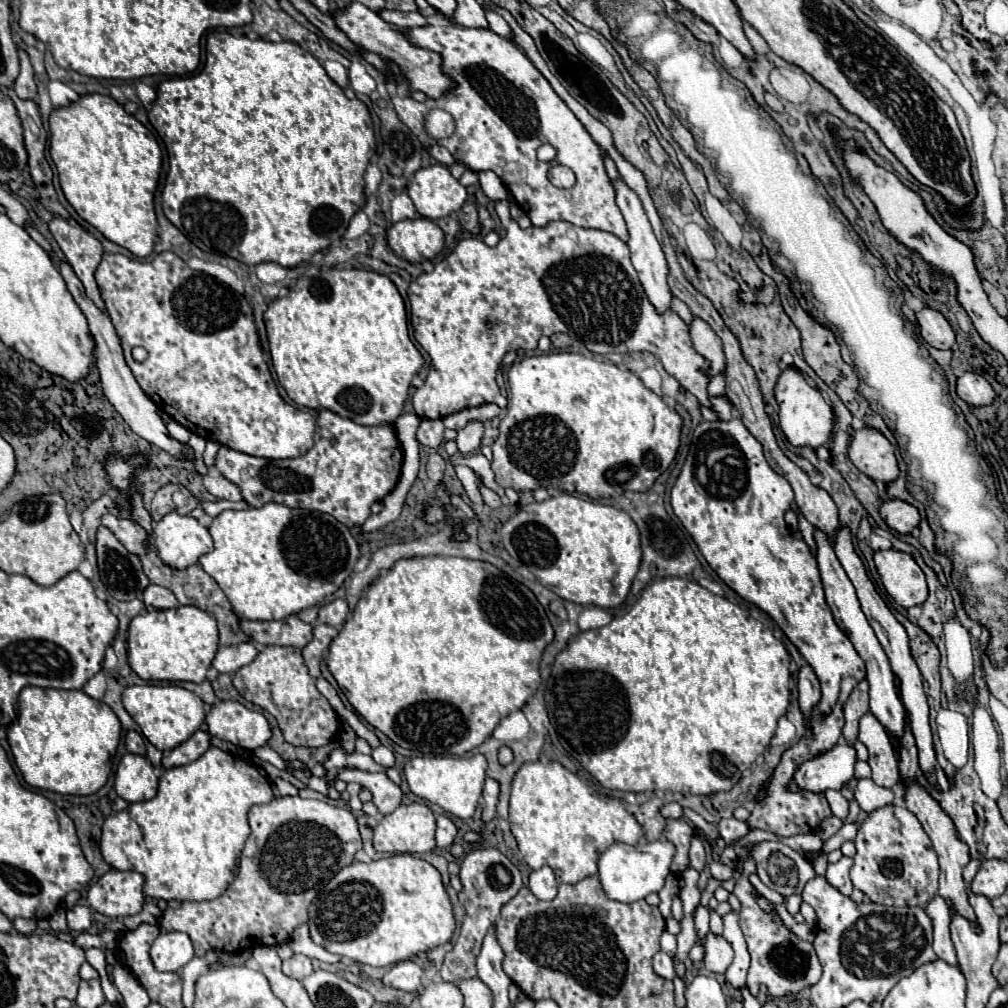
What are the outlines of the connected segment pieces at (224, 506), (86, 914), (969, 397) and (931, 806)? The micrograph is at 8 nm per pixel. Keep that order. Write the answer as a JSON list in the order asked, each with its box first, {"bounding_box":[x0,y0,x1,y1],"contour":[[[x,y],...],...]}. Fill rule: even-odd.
[{"bounding_box":[201,500,249,518],"contour":[[[215,500],[215,502],[201,502],[201,508],[211,516],[215,518],[217,514],[221,514],[223,510],[245,510],[249,504],[245,500],[239,500],[239,502],[231,502],[231,500]]]},{"bounding_box":[67,904,91,932],"contour":[[[77,904],[67,910],[69,928],[75,932],[87,932],[91,928],[91,908],[85,904]]]},{"bounding_box":[957,372,995,406],"contour":[[[965,372],[957,378],[957,394],[969,406],[987,406],[995,400],[993,386],[989,386],[989,382],[981,378],[981,374],[973,372]]]},{"bounding_box":[903,780,975,920],"contour":[[[913,780],[913,782],[903,782],[903,802],[905,802],[905,806],[921,820],[921,824],[923,824],[925,832],[929,834],[929,838],[931,838],[931,842],[933,842],[933,848],[935,848],[935,852],[937,852],[937,856],[939,856],[941,878],[939,878],[939,892],[937,892],[937,894],[939,894],[941,898],[953,900],[955,910],[957,910],[961,916],[973,920],[975,914],[973,914],[973,910],[971,910],[971,906],[969,906],[969,902],[967,902],[965,880],[963,880],[963,876],[961,876],[963,868],[965,868],[967,862],[969,862],[969,848],[965,846],[965,842],[961,842],[961,838],[957,838],[957,830],[953,830],[953,820],[949,818],[949,814],[945,814],[945,810],[941,810],[941,804],[939,804],[917,780]]]}]

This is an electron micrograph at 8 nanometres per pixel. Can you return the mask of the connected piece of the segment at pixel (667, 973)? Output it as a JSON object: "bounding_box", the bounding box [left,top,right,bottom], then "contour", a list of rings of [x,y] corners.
{"bounding_box":[653,952,675,980],"contour":[[[657,952],[653,956],[653,970],[663,976],[665,980],[673,980],[675,978],[675,970],[673,970],[673,958],[667,956],[665,952]]]}

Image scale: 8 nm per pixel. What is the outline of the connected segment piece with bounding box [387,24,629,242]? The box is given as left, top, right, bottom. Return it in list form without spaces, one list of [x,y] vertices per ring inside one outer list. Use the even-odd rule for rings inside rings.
[[[429,24],[429,26],[423,26],[423,28],[403,30],[403,34],[415,46],[439,52],[443,56],[445,74],[449,74],[457,82],[457,88],[451,90],[449,94],[445,94],[441,100],[417,102],[409,96],[407,82],[405,82],[403,74],[399,72],[399,68],[395,64],[387,62],[391,72],[397,78],[397,96],[393,98],[395,112],[401,118],[401,122],[405,122],[409,126],[409,130],[413,130],[413,134],[417,134],[417,138],[423,142],[425,148],[431,146],[431,136],[425,130],[425,118],[433,108],[441,108],[441,110],[445,110],[453,116],[455,132],[447,138],[439,138],[437,144],[445,146],[453,154],[455,160],[463,162],[473,172],[493,170],[503,180],[503,184],[509,188],[511,196],[521,206],[521,210],[531,218],[533,226],[541,228],[541,226],[547,226],[549,222],[565,220],[573,226],[597,228],[597,230],[603,230],[603,232],[611,232],[617,238],[621,238],[623,242],[629,242],[629,234],[625,234],[625,220],[621,218],[621,210],[617,210],[617,204],[613,202],[613,186],[609,186],[611,180],[609,180],[605,164],[603,164],[601,148],[595,144],[595,140],[585,130],[581,120],[555,94],[555,90],[547,82],[547,78],[531,64],[531,60],[513,42],[501,38],[499,34],[495,34],[491,30],[463,28],[463,26],[453,26],[453,24],[451,26],[431,26]],[[541,144],[555,146],[557,156],[551,162],[541,162],[537,158],[537,148]],[[557,164],[569,166],[575,172],[577,182],[575,182],[573,188],[565,190],[565,188],[557,188],[549,182],[547,172],[549,172],[551,166],[557,166]]]

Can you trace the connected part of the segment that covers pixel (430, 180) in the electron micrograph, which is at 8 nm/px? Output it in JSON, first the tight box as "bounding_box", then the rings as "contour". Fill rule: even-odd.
{"bounding_box":[407,164,467,220],"contour":[[[441,164],[417,170],[407,186],[407,194],[417,212],[431,220],[457,212],[467,198],[467,190],[451,176],[449,168]]]}

